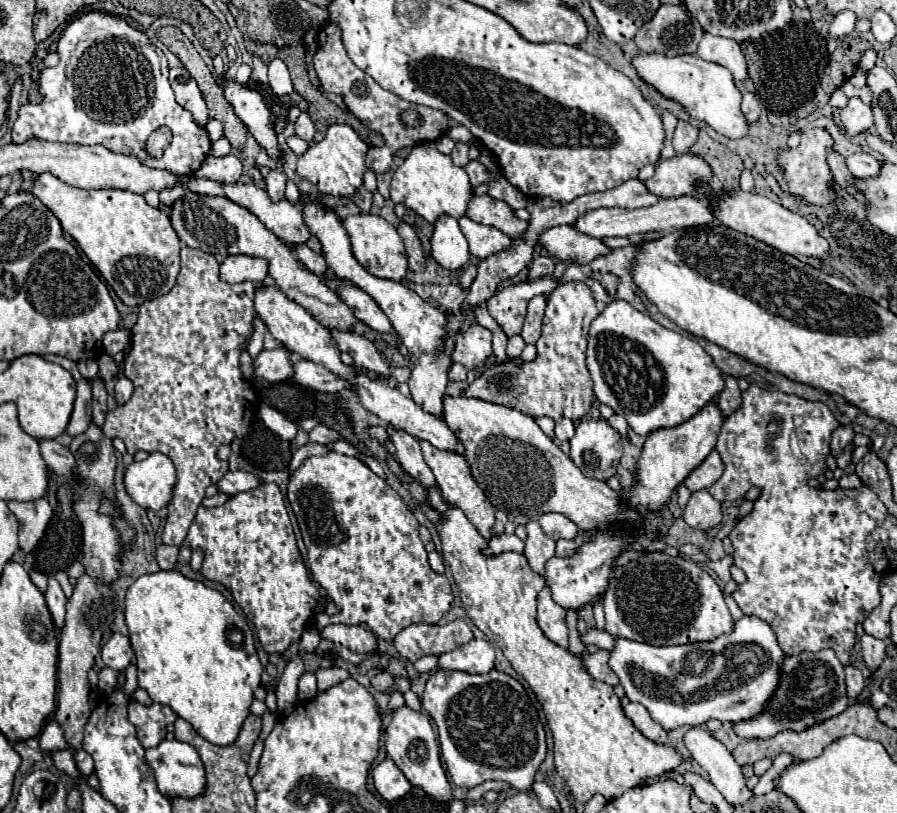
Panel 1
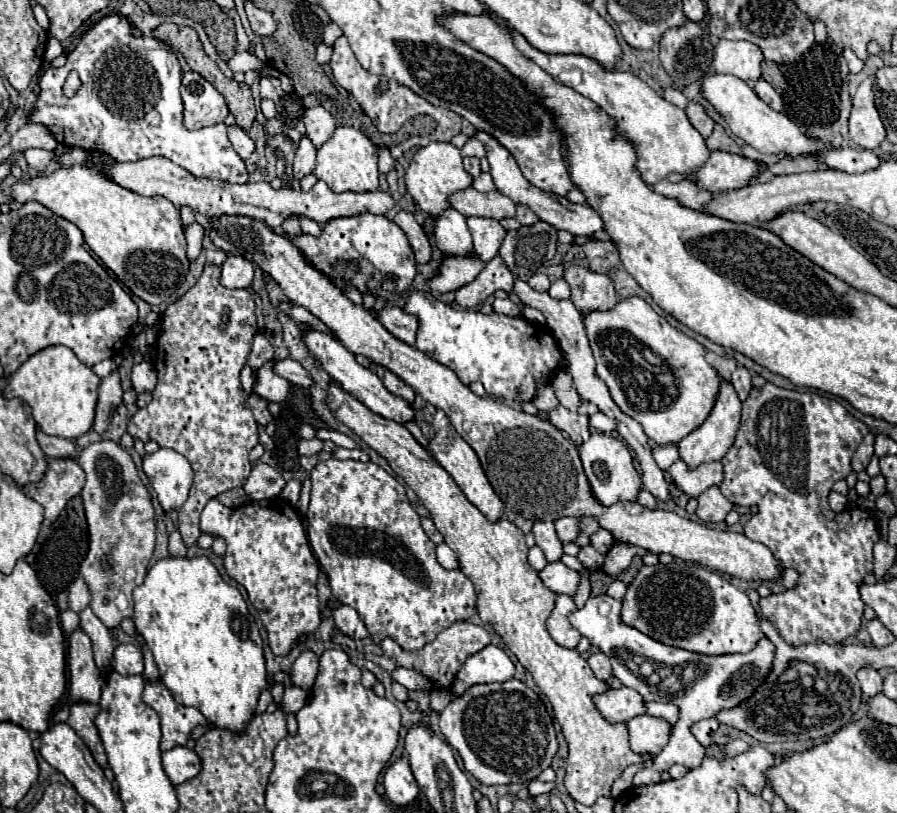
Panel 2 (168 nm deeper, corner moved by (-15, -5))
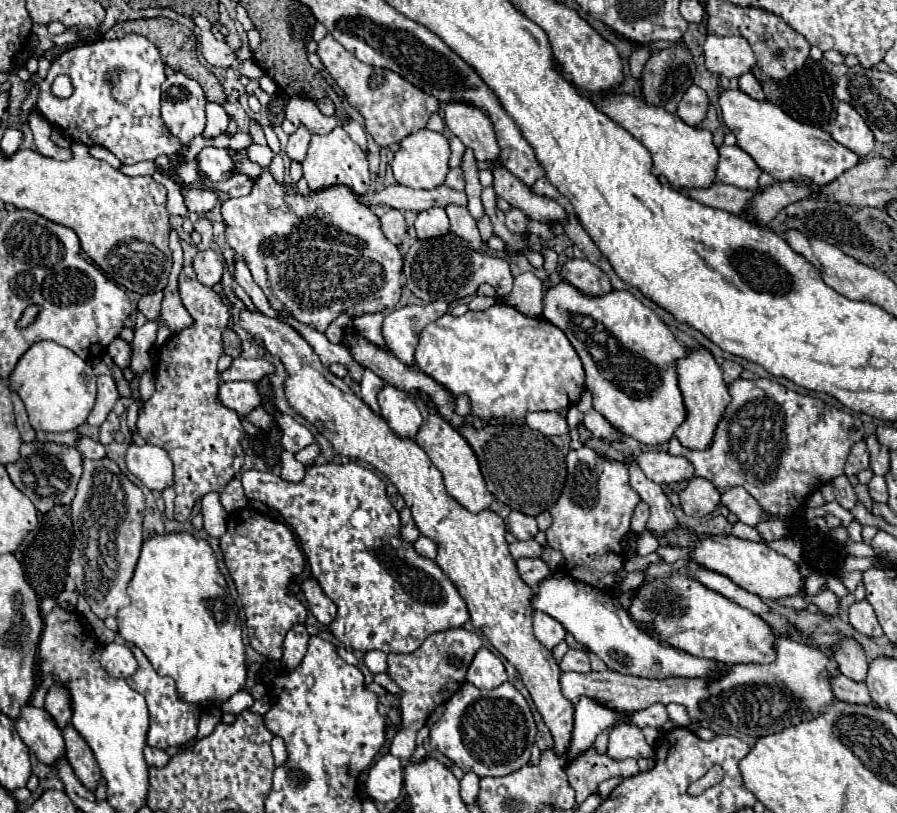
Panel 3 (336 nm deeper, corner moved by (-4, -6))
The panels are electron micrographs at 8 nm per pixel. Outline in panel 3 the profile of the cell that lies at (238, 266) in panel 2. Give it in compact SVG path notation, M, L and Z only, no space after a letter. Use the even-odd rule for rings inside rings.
M198 251L196 257L192 259L192 267L196 271L198 281L210 287L210 285L220 283L222 271L224 271L224 261L214 251Z

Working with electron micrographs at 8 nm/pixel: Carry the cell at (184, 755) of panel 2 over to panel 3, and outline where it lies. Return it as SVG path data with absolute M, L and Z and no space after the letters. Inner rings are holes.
M146 745L146 747L144 747L144 759L146 759L146 763L148 763L150 767L160 767L160 765L166 765L170 757L166 755L166 751Z

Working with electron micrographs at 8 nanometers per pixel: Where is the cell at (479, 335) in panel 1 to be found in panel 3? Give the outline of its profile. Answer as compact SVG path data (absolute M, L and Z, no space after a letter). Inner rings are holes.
M496 303L486 311L466 311L462 317L446 313L428 323L420 333L416 365L424 375L446 387L452 397L466 395L470 399L470 413L486 421L524 421L530 411L556 411L566 417L568 407L578 403L586 385L582 361L568 337L550 321L544 321L542 317L526 317L506 303Z

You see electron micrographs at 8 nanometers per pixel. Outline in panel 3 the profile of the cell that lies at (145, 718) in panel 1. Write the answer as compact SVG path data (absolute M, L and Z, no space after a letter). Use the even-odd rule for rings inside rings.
M132 647L132 653L138 659L138 671L134 675L130 675L126 679L126 683L134 691L142 693L146 703L148 703L148 711L150 711L148 745L156 747L156 749L168 749L168 747L176 747L176 745L182 745L182 743L194 739L196 731L198 731L198 719L200 719L203 713L202 706L182 701L178 697L178 691L176 691L176 681L172 677L160 677L152 669L150 661L146 659L146 655L138 647Z

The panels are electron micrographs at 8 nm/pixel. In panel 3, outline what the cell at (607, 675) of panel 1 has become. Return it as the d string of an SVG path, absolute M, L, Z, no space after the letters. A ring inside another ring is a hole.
M568 649L564 659L560 661L562 671L578 671L578 673L588 673L590 669L590 659L582 649Z

